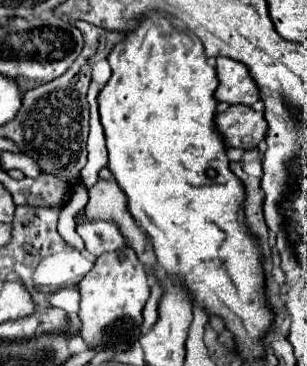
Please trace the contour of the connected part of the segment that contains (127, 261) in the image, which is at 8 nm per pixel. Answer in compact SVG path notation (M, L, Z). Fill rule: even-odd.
M131 247L101 255L79 283L81 291L81 337L89 349L125 349L141 339L143 307L149 299L149 277Z

